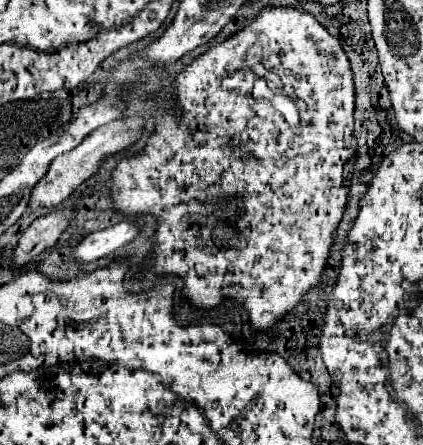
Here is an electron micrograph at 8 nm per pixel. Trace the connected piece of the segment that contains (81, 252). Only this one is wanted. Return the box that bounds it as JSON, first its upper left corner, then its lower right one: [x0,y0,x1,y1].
[72,222,140,262]

